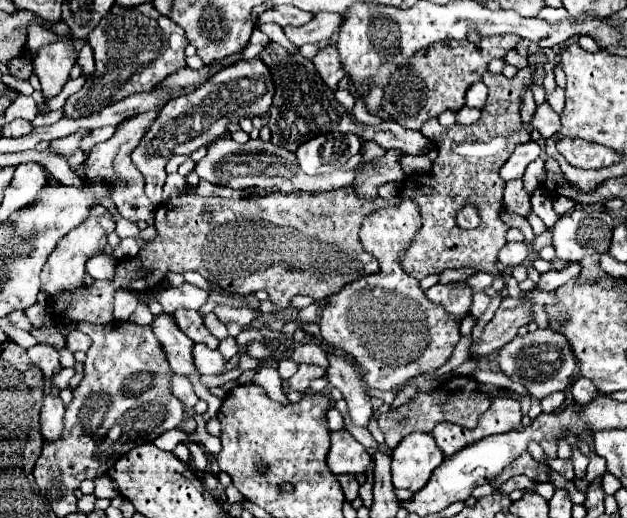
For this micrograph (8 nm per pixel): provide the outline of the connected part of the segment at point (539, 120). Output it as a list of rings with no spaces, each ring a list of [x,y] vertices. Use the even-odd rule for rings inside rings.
[[[544,101],[542,105],[536,107],[534,115],[532,115],[532,127],[546,139],[552,137],[558,129],[560,129],[560,119],[558,113]]]

